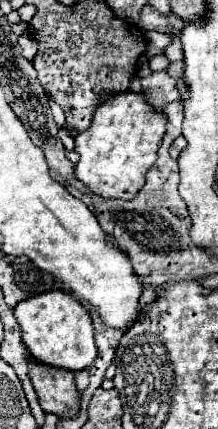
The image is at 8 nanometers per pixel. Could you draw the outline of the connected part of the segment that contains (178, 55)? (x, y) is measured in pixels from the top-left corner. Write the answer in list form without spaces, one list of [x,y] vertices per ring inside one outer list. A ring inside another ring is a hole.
[[[171,36],[171,46],[165,48],[165,56],[171,60],[171,62],[179,62],[183,60],[183,52],[181,52],[181,40],[177,36]]]

